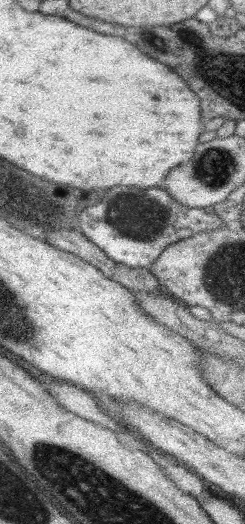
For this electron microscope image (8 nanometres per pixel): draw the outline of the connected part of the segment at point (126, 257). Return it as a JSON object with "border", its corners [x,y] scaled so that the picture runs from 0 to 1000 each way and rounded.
{"border":[[[465,355],[404,368],[404,378],[351,393],[318,412],[327,443],[420,477],[429,489],[465,502],[531,511],[592,511],[653,489],[678,468],[751,458],[792,445],[914,433],[882,406],[824,397],[767,397],[718,385],[653,359],[547,359],[547,355]]]}

